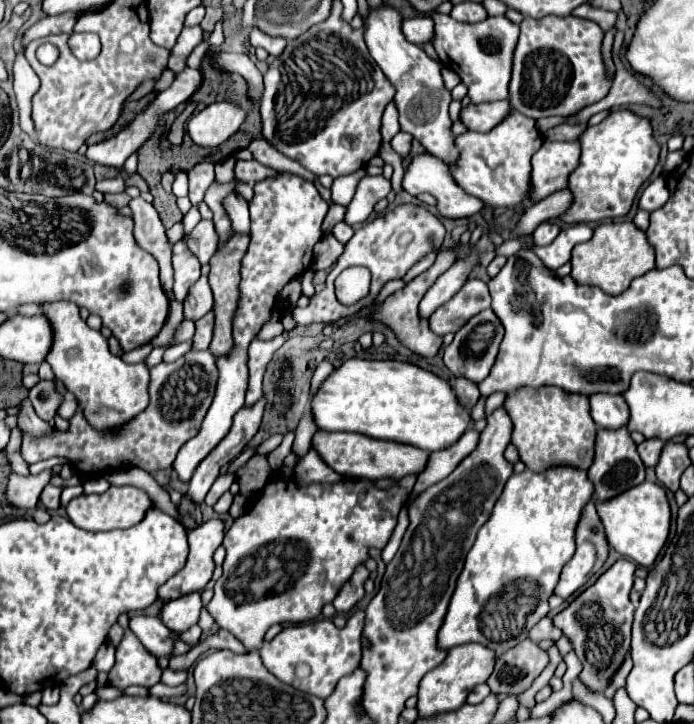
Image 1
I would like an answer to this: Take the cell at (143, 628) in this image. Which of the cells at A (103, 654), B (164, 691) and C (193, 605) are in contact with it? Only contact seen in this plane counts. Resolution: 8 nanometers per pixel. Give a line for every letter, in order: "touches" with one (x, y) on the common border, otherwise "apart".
A: apart
B: apart
C: touches (165, 624)

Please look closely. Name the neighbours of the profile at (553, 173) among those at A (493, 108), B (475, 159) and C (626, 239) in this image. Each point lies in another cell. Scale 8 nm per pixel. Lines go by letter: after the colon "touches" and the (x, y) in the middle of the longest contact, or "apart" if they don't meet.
A: apart
B: touches (529, 175)
C: apart

